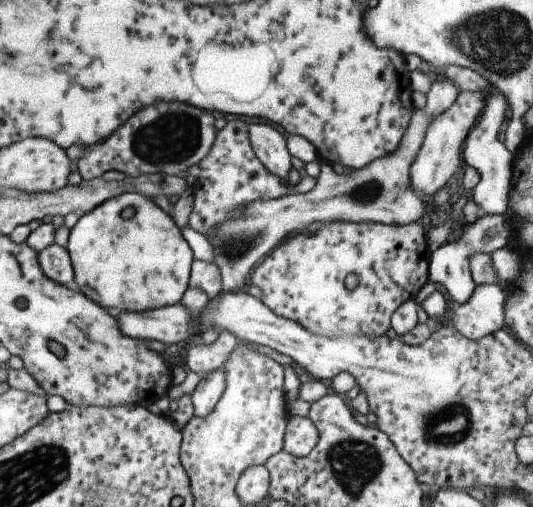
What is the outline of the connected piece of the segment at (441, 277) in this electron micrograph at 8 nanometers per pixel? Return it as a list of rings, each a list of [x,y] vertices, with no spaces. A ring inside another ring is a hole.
[[[481,213],[477,215],[477,221],[465,223],[462,226],[457,240],[445,241],[434,251],[430,252],[428,259],[428,281],[443,285],[449,299],[456,303],[465,303],[475,289],[471,273],[469,271],[469,257],[473,253],[491,253],[495,249],[501,249],[508,245],[510,235],[510,219],[507,213]]]

